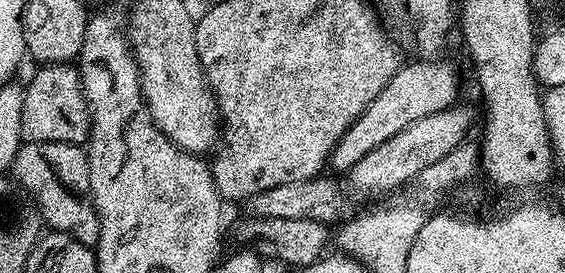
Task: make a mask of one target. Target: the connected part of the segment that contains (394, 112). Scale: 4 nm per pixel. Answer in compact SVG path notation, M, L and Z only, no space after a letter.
M421 58L419 62L404 63L381 94L369 102L367 109L351 123L349 130L345 130L331 151L329 168L346 174L353 166L357 166L357 162L361 162L361 158L365 158L365 154L369 154L369 150L377 150L381 142L393 138L393 134L405 130L405 126L413 126L417 118L429 118L429 114L437 114L452 107L456 103L459 80L453 75L450 64L439 59Z

